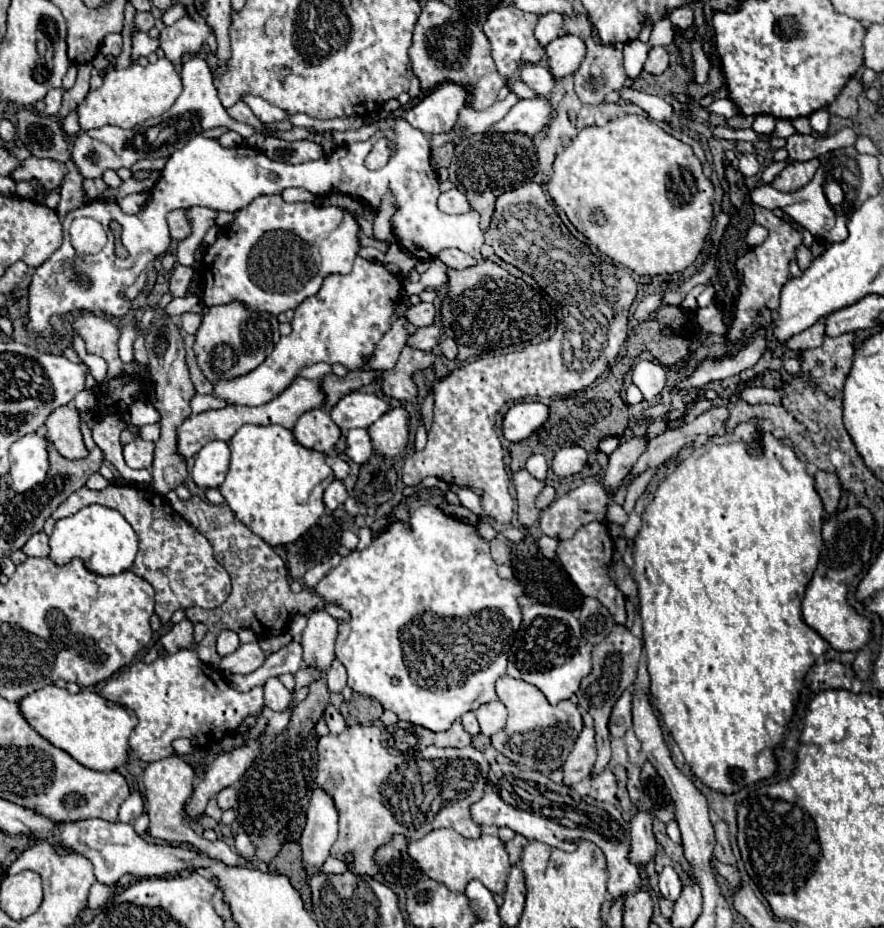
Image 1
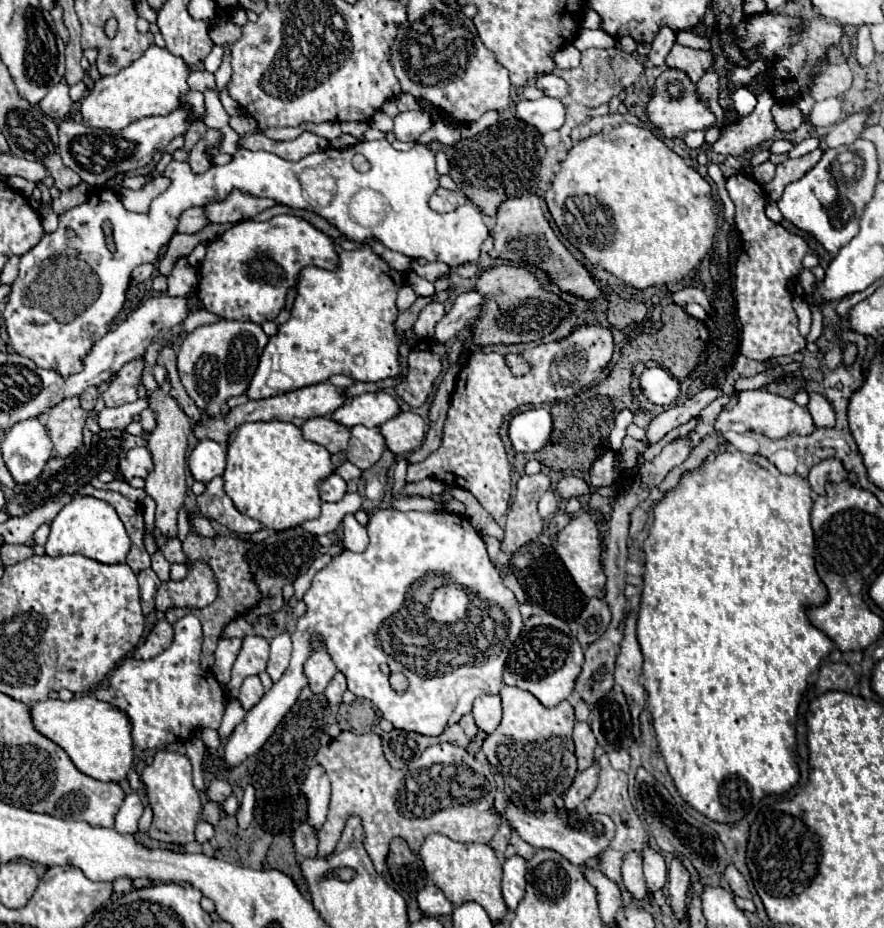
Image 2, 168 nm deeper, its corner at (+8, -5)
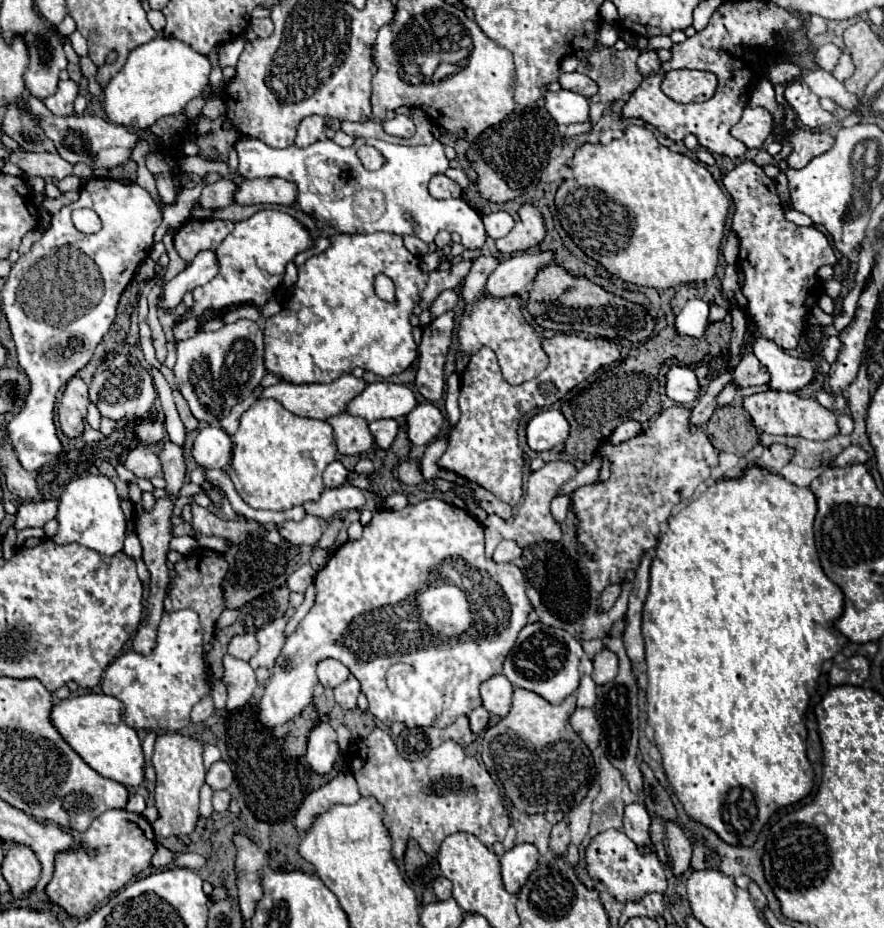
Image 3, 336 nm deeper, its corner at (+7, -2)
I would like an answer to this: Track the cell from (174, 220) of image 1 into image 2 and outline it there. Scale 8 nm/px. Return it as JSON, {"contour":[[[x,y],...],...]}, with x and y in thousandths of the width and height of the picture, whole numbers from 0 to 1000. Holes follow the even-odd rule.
{"contour":[[[215,223],[204,232],[204,240],[201,240],[201,251],[222,251],[229,245],[235,242],[233,236],[233,225],[231,223]]]}

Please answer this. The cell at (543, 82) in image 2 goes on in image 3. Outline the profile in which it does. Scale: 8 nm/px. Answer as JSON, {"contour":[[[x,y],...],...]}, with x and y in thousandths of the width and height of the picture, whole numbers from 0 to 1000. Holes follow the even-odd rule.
{"contour":[[[635,78],[632,80],[632,91],[635,91],[637,97],[653,99],[653,101],[657,101],[662,106],[669,106],[675,99],[675,91],[666,82],[655,80],[655,78],[646,78],[646,80]]]}

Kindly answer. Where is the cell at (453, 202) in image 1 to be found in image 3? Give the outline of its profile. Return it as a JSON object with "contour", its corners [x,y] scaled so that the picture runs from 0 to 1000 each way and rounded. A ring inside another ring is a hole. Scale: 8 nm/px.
{"contour":[[[494,188],[490,190],[490,194],[485,196],[485,209],[492,216],[506,216],[506,213],[521,213],[521,203],[517,196],[508,194],[503,188]]]}

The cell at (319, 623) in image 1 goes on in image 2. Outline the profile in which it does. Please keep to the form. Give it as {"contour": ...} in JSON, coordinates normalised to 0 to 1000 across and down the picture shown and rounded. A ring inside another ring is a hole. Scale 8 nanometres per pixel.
{"contour":[[[357,693],[357,702],[351,706],[351,710],[344,717],[344,725],[346,725],[348,734],[351,734],[348,740],[355,747],[367,747],[367,742],[371,740],[371,736],[373,736],[376,727],[380,727],[380,723],[382,721],[376,714],[373,706],[364,697],[360,697],[360,693]]]}

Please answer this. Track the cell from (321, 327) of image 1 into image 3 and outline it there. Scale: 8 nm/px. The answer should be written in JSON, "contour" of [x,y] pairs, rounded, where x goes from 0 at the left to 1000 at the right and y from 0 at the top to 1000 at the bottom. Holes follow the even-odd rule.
{"contour":[[[379,252],[372,269],[352,276],[338,287],[331,319],[322,332],[300,345],[300,397],[329,414],[377,412],[402,397],[411,397],[431,407],[454,403],[472,386],[463,341],[472,328],[483,295],[476,293],[472,276],[458,265],[454,254],[424,252]],[[436,295],[447,306],[449,330],[424,317],[424,300]]]}

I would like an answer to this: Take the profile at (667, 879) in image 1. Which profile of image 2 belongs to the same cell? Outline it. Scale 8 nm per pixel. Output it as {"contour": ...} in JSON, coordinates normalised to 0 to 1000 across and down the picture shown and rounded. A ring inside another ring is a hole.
{"contour":[[[729,913],[726,917],[726,926],[729,926],[729,945],[733,949],[735,960],[744,960],[753,954],[753,930],[751,923],[740,917],[738,913]]]}

